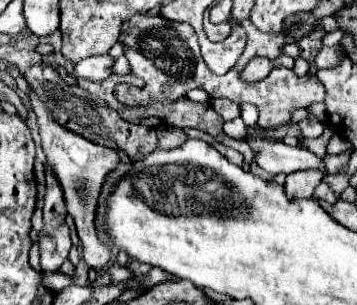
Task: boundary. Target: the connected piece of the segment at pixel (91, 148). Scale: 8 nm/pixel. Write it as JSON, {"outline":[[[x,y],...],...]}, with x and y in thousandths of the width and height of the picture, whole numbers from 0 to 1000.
{"outline":[[[81,292],[81,338],[87,338],[87,357],[104,377],[104,397],[109,397],[109,436],[115,436],[115,456],[120,456],[120,495],[126,495],[126,515],[132,515],[132,541],[143,548],[143,567],[165,593],[188,698],[210,725],[216,770],[221,770],[227,803],[232,803],[232,856],[255,882],[283,889],[311,856],[311,810],[300,810],[272,777],[272,757],[266,757],[266,692],[272,692],[272,666],[277,666],[277,633],[283,633],[289,593],[294,593],[300,567],[328,548],[333,508],[322,495],[311,495],[305,482],[266,475],[249,456],[238,456],[238,449],[182,423],[176,410],[165,410],[148,390],[143,364],[126,351],[126,338],[92,305],[92,292]]]}

